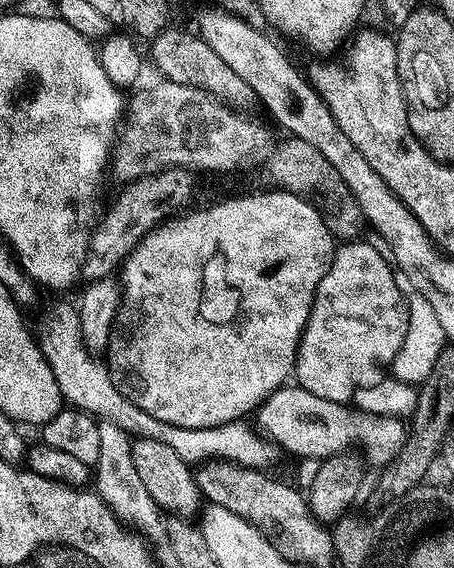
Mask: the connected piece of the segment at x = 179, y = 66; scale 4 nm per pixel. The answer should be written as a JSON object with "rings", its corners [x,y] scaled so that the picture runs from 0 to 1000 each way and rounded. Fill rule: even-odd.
{"rings":[[[377,46],[335,72],[337,102],[348,123],[357,129],[352,132],[381,146],[443,155],[509,192],[529,197],[553,197],[553,192],[564,192],[568,173],[555,155],[465,86],[460,77],[425,56],[423,60]]]}

